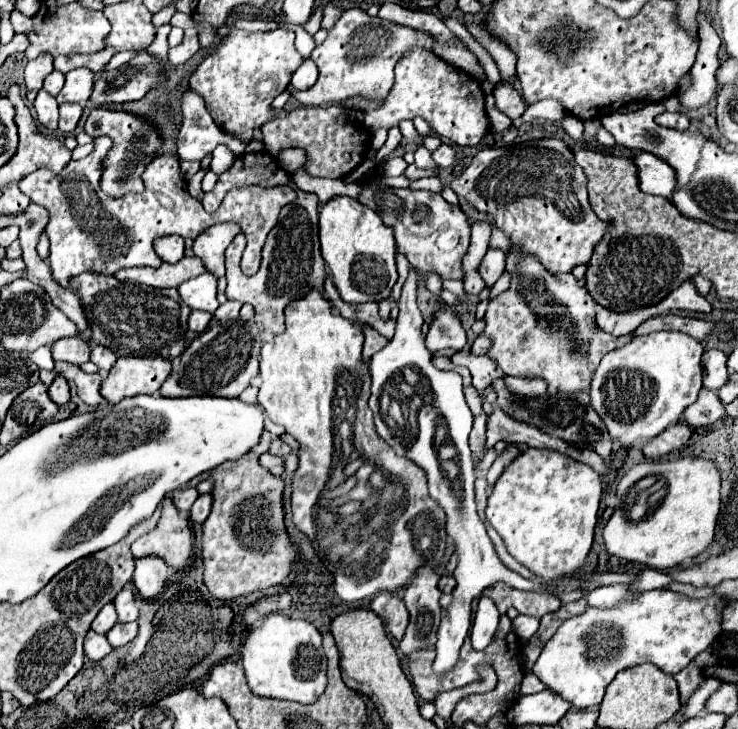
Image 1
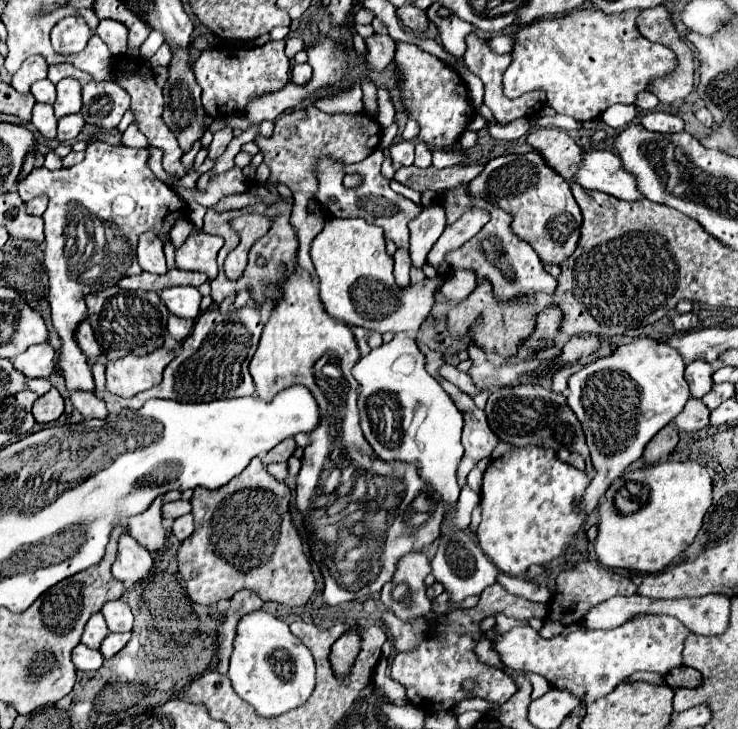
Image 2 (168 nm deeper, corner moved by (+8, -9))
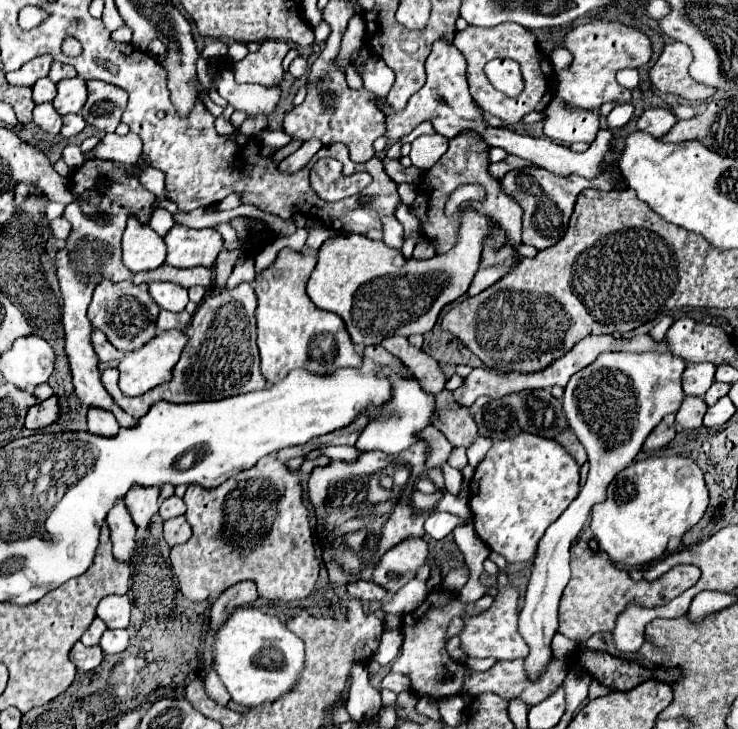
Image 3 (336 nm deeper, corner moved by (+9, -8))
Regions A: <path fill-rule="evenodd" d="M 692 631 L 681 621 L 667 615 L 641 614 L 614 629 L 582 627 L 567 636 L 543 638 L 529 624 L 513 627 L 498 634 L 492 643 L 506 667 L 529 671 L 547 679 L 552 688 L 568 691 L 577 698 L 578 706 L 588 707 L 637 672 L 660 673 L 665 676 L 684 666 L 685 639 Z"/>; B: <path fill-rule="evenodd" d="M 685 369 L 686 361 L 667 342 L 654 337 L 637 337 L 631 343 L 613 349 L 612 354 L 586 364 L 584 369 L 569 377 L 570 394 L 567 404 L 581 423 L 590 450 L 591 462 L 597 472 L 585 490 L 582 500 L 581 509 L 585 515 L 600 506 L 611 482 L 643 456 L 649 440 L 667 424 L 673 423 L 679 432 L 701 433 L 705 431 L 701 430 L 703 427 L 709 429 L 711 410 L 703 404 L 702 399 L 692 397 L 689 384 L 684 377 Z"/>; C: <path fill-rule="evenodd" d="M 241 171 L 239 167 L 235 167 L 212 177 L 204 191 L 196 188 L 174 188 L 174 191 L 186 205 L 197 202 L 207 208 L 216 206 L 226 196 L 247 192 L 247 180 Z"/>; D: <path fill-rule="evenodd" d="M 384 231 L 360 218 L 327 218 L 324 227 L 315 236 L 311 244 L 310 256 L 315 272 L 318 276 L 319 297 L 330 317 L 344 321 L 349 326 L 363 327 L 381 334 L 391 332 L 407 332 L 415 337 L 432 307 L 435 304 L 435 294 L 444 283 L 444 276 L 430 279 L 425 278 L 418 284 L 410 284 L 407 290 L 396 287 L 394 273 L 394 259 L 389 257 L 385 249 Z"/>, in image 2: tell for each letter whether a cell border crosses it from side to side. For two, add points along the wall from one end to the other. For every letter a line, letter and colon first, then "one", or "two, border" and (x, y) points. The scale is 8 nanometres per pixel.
A: one
B: two, border (691, 396), (674, 417), (673, 422)
C: one
D: one

